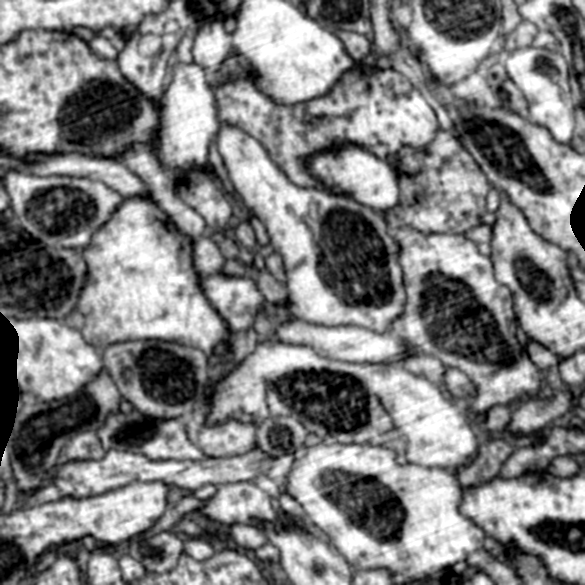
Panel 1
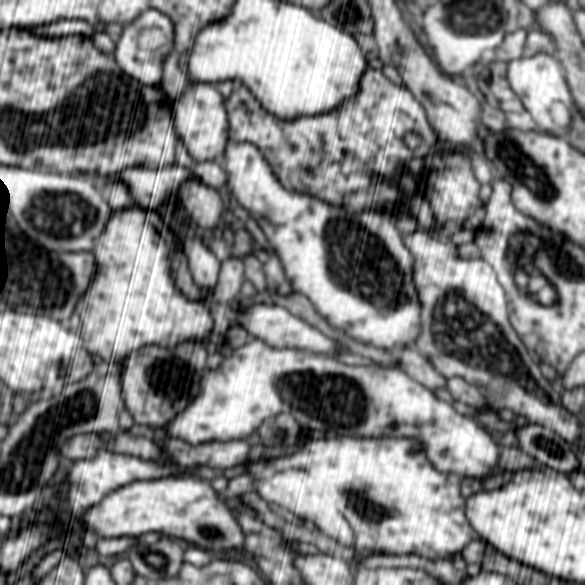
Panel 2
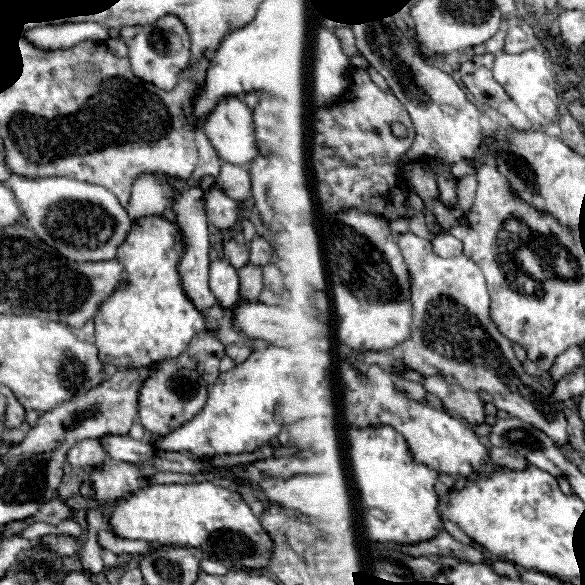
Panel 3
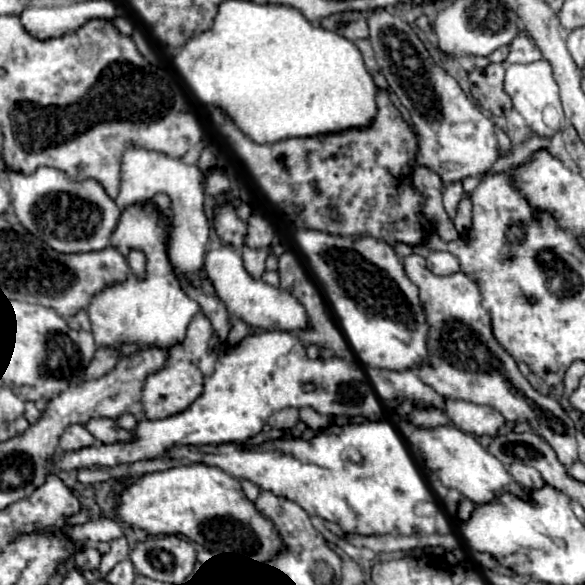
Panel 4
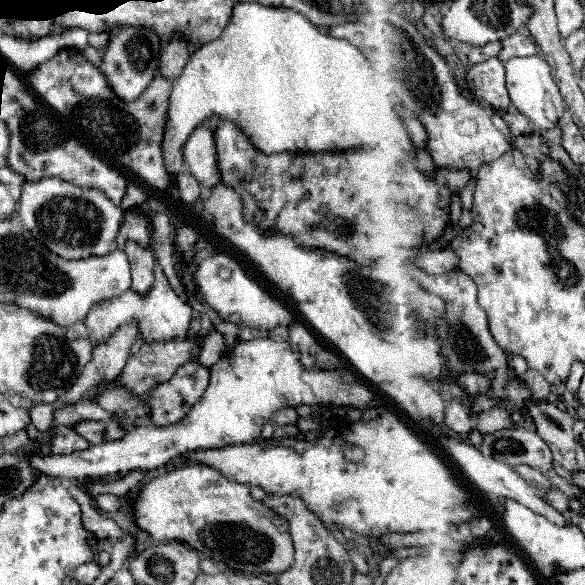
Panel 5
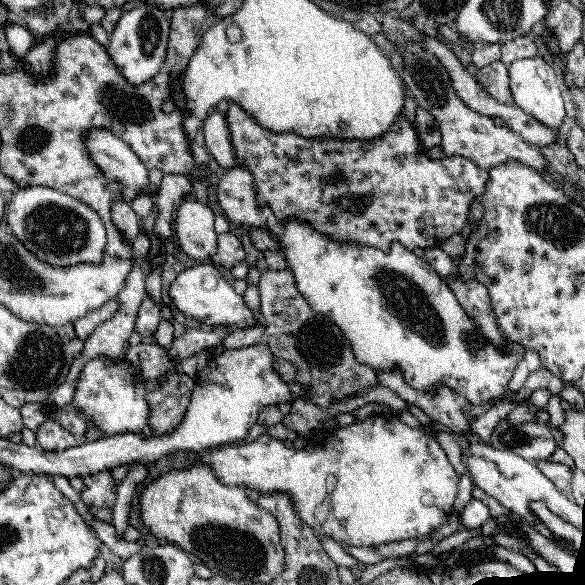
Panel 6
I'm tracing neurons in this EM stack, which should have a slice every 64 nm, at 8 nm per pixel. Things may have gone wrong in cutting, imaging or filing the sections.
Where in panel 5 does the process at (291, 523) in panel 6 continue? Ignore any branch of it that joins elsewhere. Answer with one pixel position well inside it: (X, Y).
(321, 573)

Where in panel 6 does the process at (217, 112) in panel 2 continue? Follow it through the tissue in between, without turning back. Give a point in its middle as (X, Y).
(218, 139)

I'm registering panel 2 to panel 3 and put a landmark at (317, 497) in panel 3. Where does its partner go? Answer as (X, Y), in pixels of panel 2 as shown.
(290, 491)

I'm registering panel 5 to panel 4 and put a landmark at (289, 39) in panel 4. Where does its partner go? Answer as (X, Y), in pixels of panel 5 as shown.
(295, 47)

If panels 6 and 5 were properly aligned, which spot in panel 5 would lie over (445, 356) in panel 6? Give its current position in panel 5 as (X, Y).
(432, 360)

